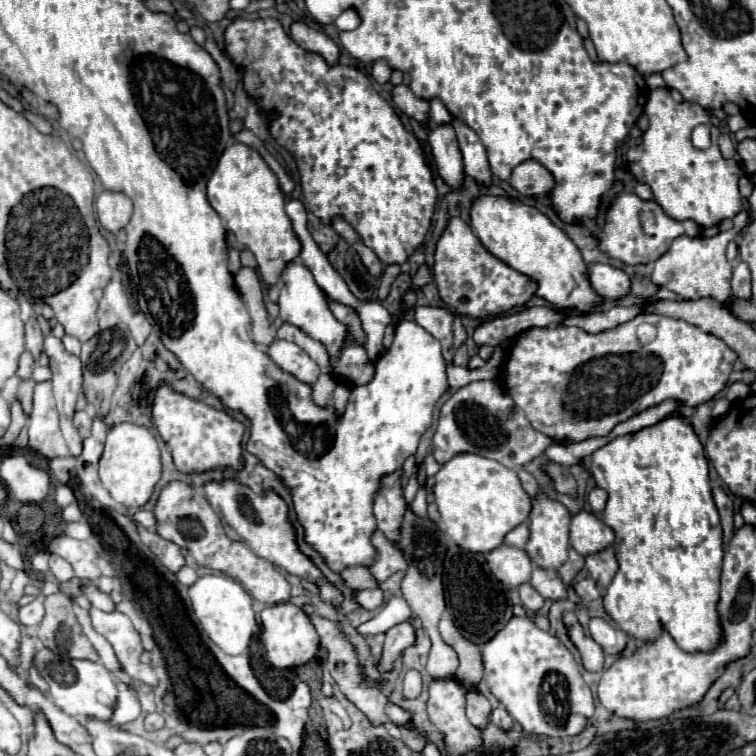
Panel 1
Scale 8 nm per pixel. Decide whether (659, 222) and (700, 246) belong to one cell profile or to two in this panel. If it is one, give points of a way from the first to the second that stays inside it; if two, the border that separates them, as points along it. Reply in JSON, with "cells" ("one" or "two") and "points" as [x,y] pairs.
{"cells":"two","points":[[652,265],[669,250],[671,244],[679,236],[695,237],[702,235]]}

